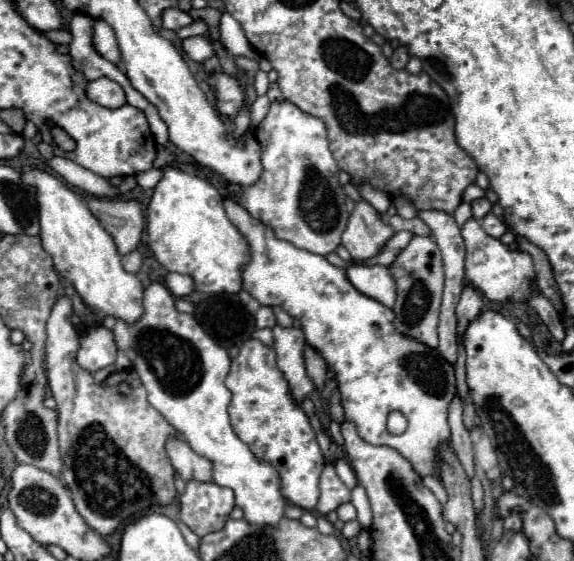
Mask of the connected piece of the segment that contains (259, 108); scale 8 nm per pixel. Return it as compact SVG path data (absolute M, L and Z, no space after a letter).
M259 96L259 98L253 102L253 106L251 106L251 130L261 124L261 120L263 120L263 118L267 116L267 112L269 112L269 106L271 106L271 102L269 102L267 96Z

